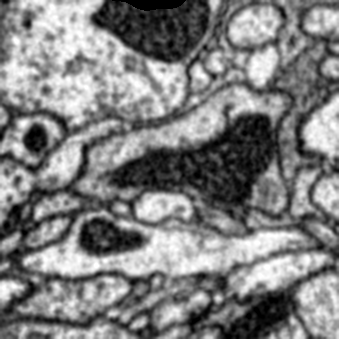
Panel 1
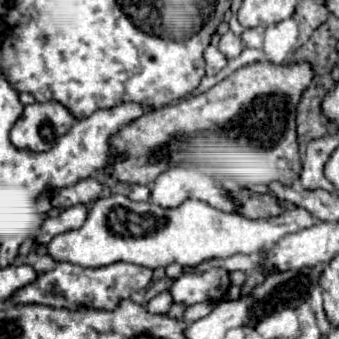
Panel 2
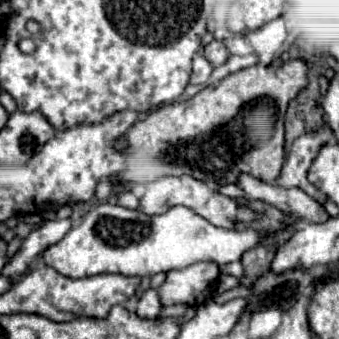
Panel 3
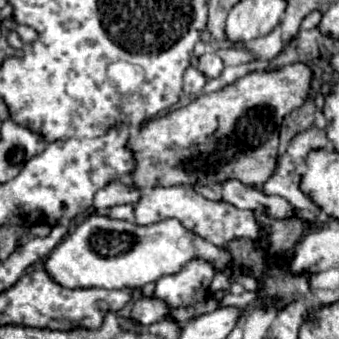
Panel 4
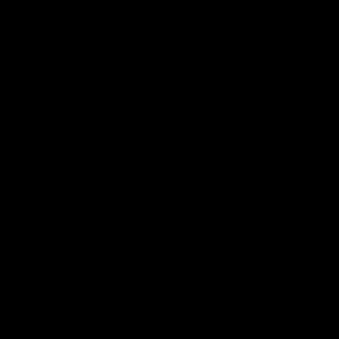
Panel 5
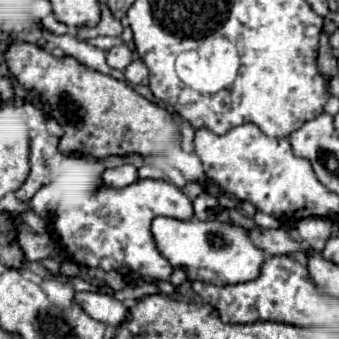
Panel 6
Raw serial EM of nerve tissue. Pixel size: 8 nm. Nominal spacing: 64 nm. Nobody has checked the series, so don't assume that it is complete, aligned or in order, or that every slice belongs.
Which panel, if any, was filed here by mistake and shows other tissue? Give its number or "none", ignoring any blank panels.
none

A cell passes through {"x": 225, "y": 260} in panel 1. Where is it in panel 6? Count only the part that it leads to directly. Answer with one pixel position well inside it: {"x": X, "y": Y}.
{"x": 216, "y": 253}

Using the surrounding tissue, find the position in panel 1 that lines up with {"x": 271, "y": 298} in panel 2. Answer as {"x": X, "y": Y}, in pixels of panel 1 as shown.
{"x": 252, "y": 318}

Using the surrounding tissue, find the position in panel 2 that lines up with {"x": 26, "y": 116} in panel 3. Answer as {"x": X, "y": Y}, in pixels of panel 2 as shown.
{"x": 41, "y": 109}

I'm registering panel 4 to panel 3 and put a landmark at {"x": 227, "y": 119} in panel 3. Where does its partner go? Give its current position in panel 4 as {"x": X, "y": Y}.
{"x": 220, "y": 130}

